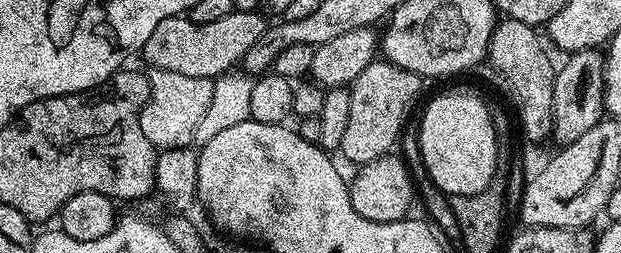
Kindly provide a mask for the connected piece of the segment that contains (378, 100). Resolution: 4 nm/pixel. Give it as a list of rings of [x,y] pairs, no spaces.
[[[377,58],[373,60],[358,78],[350,85],[350,120],[346,134],[343,135],[339,151],[352,163],[359,166],[379,156],[387,156],[397,147],[402,133],[405,131],[404,119],[420,92],[422,78],[409,68],[393,64],[390,60]]]

